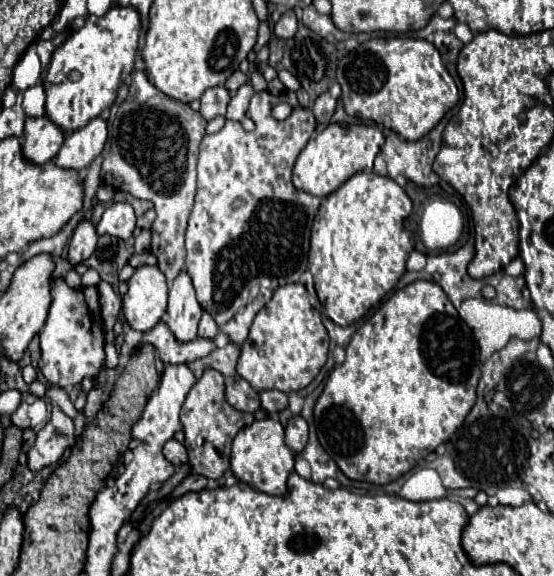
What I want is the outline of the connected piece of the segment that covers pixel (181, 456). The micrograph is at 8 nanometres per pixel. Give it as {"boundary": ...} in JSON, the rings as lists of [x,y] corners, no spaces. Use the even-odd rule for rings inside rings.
{"boundary":[[[169,440],[169,442],[165,444],[165,448],[163,448],[163,454],[165,454],[165,458],[167,458],[175,468],[179,468],[181,464],[187,462],[187,450],[185,450],[185,446],[179,444],[177,440]]]}

